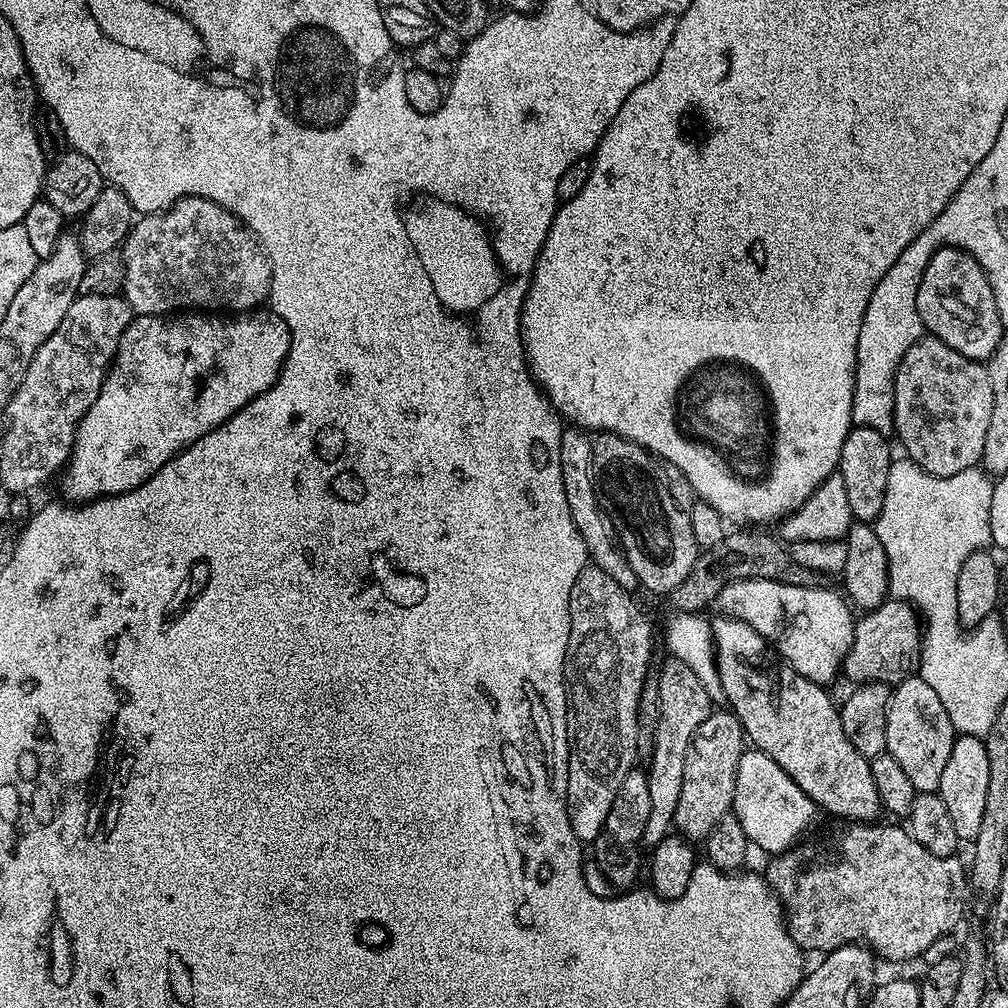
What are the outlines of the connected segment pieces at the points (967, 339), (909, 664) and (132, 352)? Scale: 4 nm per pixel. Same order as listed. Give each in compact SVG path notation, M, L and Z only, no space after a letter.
M940 248L932 255L916 291L916 315L922 318L925 329L946 342L950 350L981 362L992 357L1006 332L982 266L962 248Z
M887 599L877 608L865 611L855 621L852 645L842 665L843 675L856 684L875 682L895 686L908 679L920 666L922 620L907 600Z
M268 310L241 311L239 314L167 314L158 316L137 315L130 322L130 326L122 334L116 356L112 359L112 367L108 369L108 376L104 379L102 390L98 398L94 398L94 406L90 406L88 413L76 431L76 441L72 447L72 454L66 464L64 476L64 492L69 501L87 502L101 496L117 496L123 492L134 490L142 482L146 482L170 458L174 458L184 448L189 448L194 441L202 438L219 424L224 424L238 410L242 410L256 396L261 396L278 378L280 369L284 366L284 359L290 350L290 332L284 317Z

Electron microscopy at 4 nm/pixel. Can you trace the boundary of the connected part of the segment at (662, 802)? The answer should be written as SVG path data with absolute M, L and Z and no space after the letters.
M668 658L665 661L665 664L658 669L660 717L656 727L652 759L646 764L648 781L650 782L650 818L646 821L643 843L648 846L662 842L662 838L666 838L673 831L676 811L678 810L678 794L682 794L682 770L686 770L686 750L690 746L698 726L702 726L702 722L706 722L708 713L714 708L714 702L708 697L706 690L702 690L702 682L698 682L694 670L690 670L690 666L686 666L686 662L675 658Z

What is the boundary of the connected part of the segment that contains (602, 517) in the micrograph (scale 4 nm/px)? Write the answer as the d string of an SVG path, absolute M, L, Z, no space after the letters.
M568 426L561 431L558 458L562 462L562 490L566 490L570 518L574 518L574 526L578 526L578 534L582 534L582 542L586 542L591 563L606 574L610 574L610 578L614 578L618 586L632 590L638 584L636 575L624 556L624 547L621 546L618 534L614 530L614 522L604 513L604 507L596 497L596 487L592 481L592 459L594 458L592 442L593 437L585 429Z

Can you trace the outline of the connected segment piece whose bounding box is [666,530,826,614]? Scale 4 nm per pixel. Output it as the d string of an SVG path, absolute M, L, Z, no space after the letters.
M732 530L722 538L722 542L718 542L718 546L707 549L697 559L694 570L690 570L688 577L682 582L682 586L674 586L674 590L667 593L666 600L672 607L673 613L678 612L694 612L703 613L707 604L715 605L717 603L720 591L725 584L734 582L735 580L769 580L770 582L782 582L786 586L806 586L807 588L823 588L826 584L826 577L822 572L814 570L806 570L806 566L798 566L798 562L794 562L791 551L775 535L767 536L764 530Z

